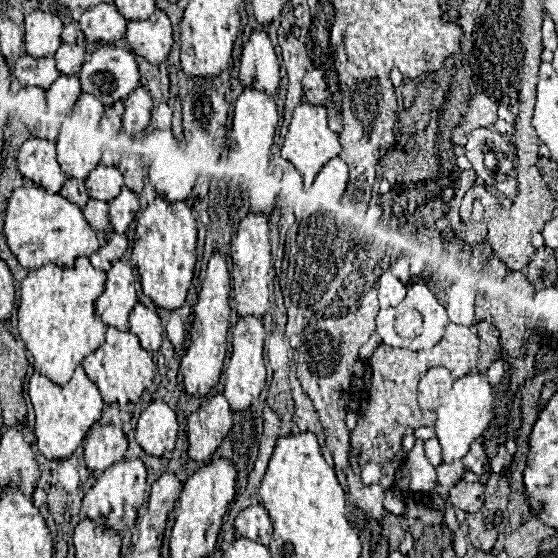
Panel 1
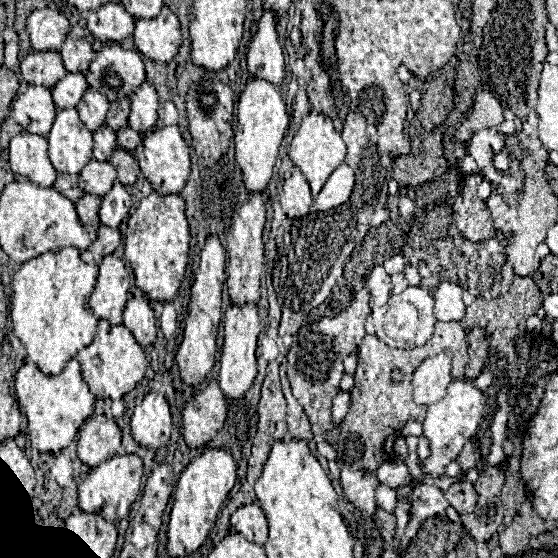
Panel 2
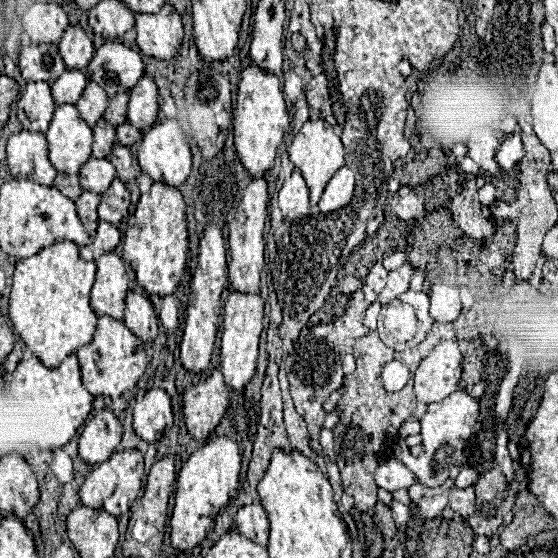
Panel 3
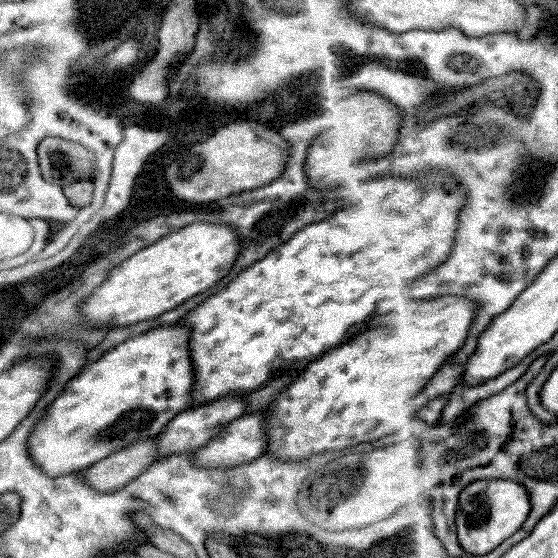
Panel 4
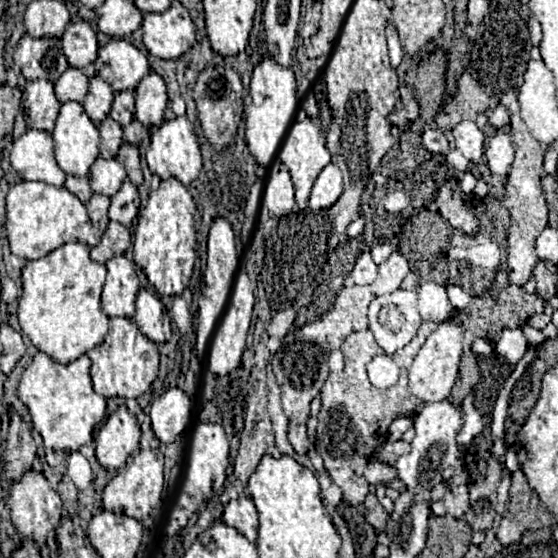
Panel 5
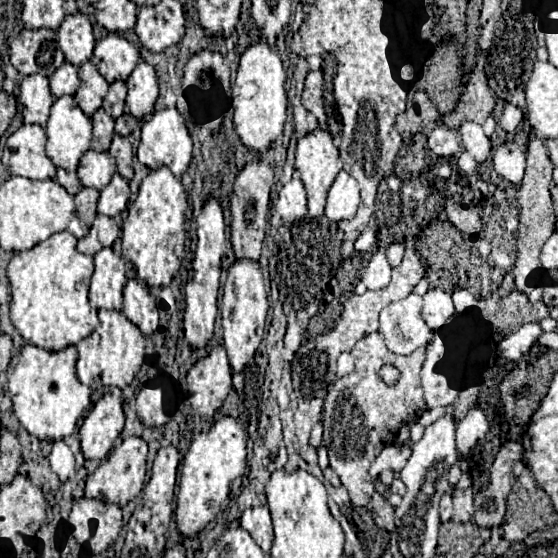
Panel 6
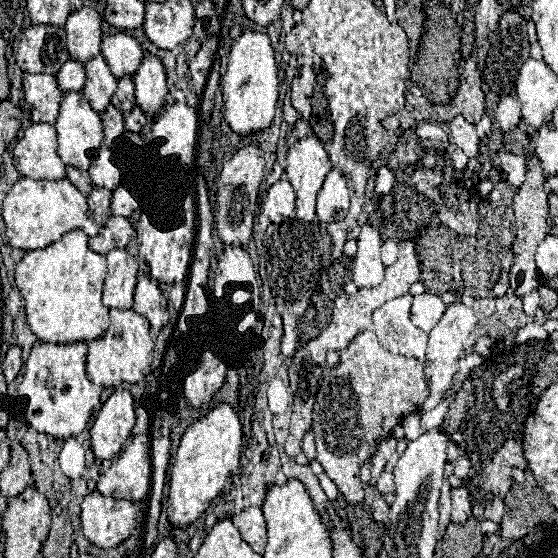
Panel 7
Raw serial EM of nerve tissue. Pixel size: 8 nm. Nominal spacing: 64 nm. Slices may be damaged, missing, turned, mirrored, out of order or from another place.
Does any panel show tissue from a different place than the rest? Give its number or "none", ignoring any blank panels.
4

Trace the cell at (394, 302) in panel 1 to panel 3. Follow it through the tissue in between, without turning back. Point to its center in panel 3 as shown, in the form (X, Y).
(377, 279)

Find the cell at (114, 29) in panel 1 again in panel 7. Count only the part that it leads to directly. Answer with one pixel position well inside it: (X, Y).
(124, 11)

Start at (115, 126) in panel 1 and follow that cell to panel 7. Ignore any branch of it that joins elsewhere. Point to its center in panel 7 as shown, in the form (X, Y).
(124, 98)

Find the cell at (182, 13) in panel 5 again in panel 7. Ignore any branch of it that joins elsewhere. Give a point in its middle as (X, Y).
(168, 24)

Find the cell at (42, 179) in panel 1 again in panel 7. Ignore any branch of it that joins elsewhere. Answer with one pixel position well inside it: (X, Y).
(36, 155)

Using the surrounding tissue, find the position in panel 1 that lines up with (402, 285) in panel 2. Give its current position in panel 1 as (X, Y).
(409, 288)

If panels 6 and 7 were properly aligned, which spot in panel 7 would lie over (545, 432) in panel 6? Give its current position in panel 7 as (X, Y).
(542, 432)

